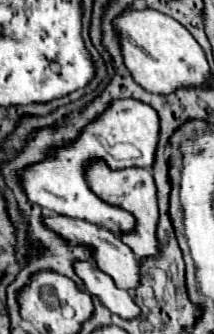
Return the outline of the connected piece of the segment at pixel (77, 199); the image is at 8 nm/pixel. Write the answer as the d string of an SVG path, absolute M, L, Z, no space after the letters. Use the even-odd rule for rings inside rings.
M133 98L123 102L113 102L109 110L97 118L97 122L89 124L87 130L73 142L53 152L51 158L29 166L23 176L23 188L27 198L55 214L85 220L97 224L101 228L111 230L113 234L129 234L135 230L135 216L119 206L111 206L103 202L87 184L87 170L93 162L103 160L111 170L123 168L153 168L155 152L159 144L159 114Z

